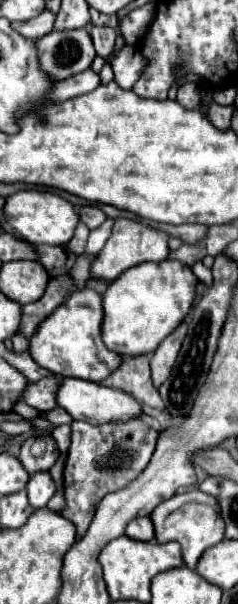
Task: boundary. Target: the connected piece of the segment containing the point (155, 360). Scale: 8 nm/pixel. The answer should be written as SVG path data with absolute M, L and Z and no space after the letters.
M183 322L183 326L179 326L179 330L175 330L171 336L167 336L161 342L161 346L153 352L153 358L151 358L151 378L153 378L155 388L159 388L167 380L167 376L169 376L173 364L175 364L175 358L177 358L177 354L181 350L185 334L187 334L187 326L185 324L187 322Z

